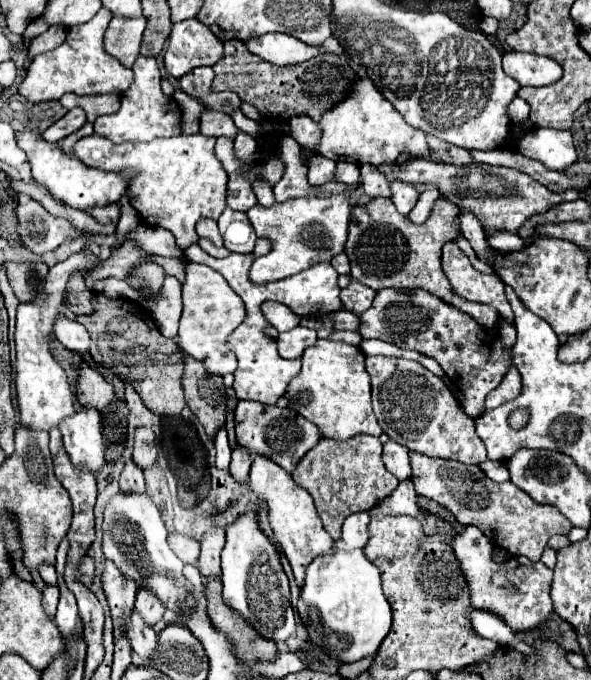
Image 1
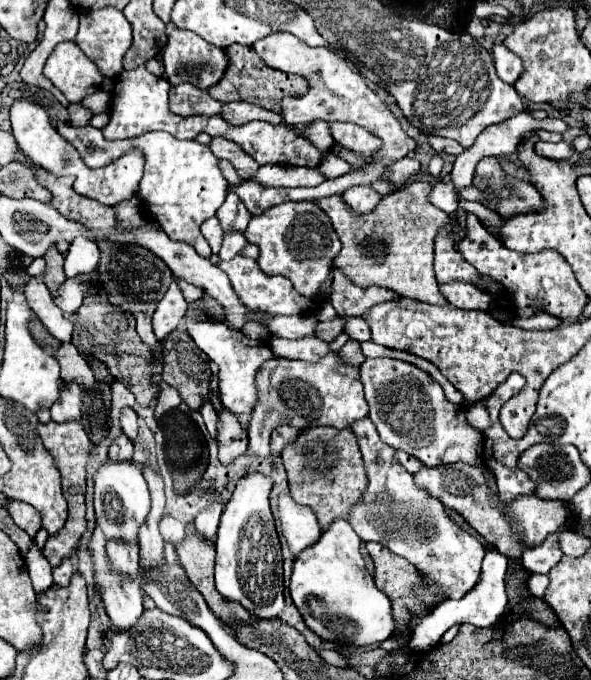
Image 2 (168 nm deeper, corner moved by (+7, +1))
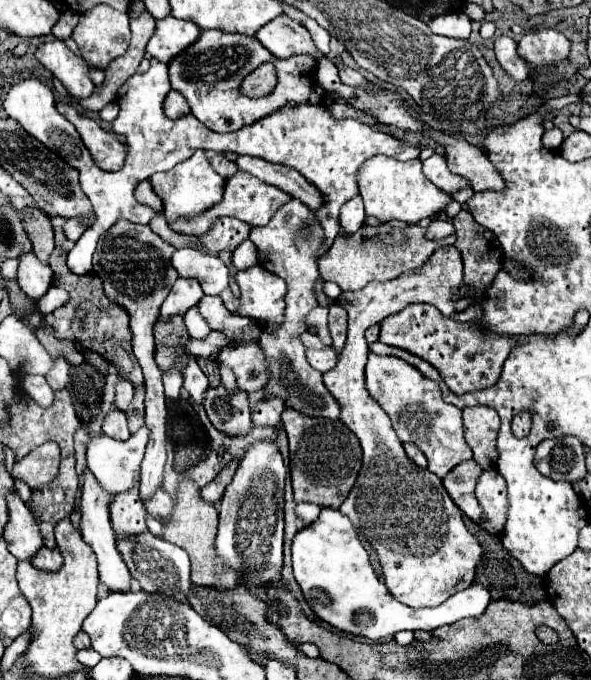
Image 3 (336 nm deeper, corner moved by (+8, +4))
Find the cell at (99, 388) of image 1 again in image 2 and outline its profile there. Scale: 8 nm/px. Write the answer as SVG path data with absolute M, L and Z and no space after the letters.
M71 342L61 344L59 350L55 352L55 358L61 366L61 378L65 382L77 382L85 388L91 388L95 384L89 364L81 358L81 354L77 352L77 348Z

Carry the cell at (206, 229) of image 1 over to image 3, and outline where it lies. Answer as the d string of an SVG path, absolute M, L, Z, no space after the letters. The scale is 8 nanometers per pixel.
M240 171L226 181L224 189L226 191L224 191L224 199L220 201L220 205L214 205L212 209L208 209L208 213L202 213L200 217L194 217L192 221L176 221L176 225L170 225L170 227L176 233L186 233L186 235L198 235L200 237L200 235L206 235L208 229L214 225L214 221L220 219L222 215L232 215L232 217L236 217L240 221L246 221L250 227L266 225L272 219L272 215L276 213L276 209L290 199L290 195L280 191L278 187L262 183L256 177L252 177L248 173L240 173Z

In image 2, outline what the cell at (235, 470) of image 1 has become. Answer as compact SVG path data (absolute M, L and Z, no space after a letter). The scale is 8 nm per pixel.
M223 410L217 418L217 442L219 442L219 460L223 464L233 462L239 454L247 450L249 438L239 418L233 412Z

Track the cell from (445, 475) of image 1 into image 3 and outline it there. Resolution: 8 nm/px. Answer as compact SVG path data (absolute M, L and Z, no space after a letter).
M470 459L470 461L462 461L458 463L452 473L448 473L444 479L442 479L442 485L448 489L448 495L452 497L452 501L458 505L458 509L470 517L474 523L484 523L486 517L484 517L484 511L474 495L474 489L476 489L476 483L478 483L478 477L482 475L482 467Z

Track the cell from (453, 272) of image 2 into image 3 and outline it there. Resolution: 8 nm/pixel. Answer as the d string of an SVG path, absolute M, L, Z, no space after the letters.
M434 219L426 229L426 235L432 241L442 241L452 233L454 233L454 225L450 221L442 221L442 219Z

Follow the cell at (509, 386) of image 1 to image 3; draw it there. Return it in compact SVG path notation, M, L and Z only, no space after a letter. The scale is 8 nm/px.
M466 407L464 409L464 439L474 451L474 461L482 465L482 469L494 467L496 461L496 435L500 429L500 417L492 407Z

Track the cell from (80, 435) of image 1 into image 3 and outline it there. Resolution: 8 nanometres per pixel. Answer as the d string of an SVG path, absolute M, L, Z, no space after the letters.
M56 359L54 369L52 369L52 373L48 373L46 381L54 391L66 389L70 383L70 365L64 359Z

